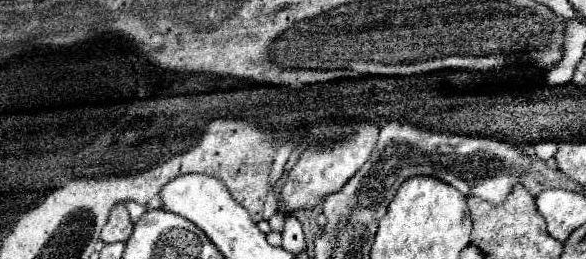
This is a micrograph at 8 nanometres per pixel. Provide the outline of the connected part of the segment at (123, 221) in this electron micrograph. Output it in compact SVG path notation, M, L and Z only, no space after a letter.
M116 205L112 211L110 211L110 217L108 217L108 223L106 227L102 229L102 241L104 243L112 243L112 241L126 241L132 233L132 227L134 223L130 221L130 215L126 211L124 205Z

